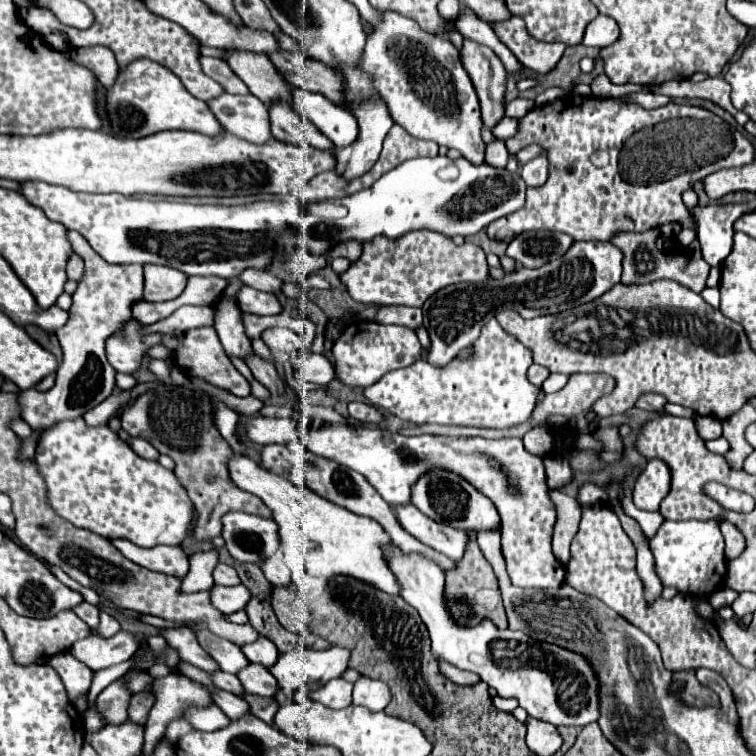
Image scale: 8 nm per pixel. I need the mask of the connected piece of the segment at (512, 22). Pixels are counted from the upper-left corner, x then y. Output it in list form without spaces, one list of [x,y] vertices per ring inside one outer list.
[[[511,17],[507,21],[489,23],[497,37],[513,51],[513,55],[529,69],[537,71],[539,75],[547,75],[553,71],[563,57],[565,45],[563,43],[545,43],[527,35],[525,23],[519,17]]]

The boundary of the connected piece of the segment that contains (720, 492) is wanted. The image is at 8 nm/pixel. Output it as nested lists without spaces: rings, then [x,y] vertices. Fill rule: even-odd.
[[[707,483],[704,487],[705,493],[715,499],[723,508],[749,513],[755,507],[754,499],[747,493],[729,489],[720,483]]]

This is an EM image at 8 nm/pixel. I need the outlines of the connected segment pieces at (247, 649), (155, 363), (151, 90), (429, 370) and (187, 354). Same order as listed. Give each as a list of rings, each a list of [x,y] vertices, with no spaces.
[[[259,637],[255,643],[249,643],[249,645],[243,645],[241,651],[247,655],[247,659],[251,663],[259,663],[263,667],[271,667],[275,665],[277,657],[279,657],[279,651],[277,647],[267,639],[267,637]]]
[[[151,359],[151,371],[163,383],[171,383],[171,369],[164,360]]]
[[[139,59],[131,63],[117,77],[115,85],[107,91],[107,111],[113,133],[121,137],[139,139],[165,129],[197,131],[209,137],[223,133],[221,123],[213,119],[211,109],[205,105],[205,101],[195,99],[187,89],[183,89],[181,79],[173,71],[147,59]]]
[[[497,319],[483,325],[479,339],[469,349],[469,357],[455,357],[445,367],[435,367],[427,361],[431,349],[423,347],[413,365],[385,373],[377,383],[363,389],[363,397],[415,425],[437,423],[503,429],[527,421],[539,395],[539,389],[527,379],[527,369],[533,365],[531,349],[507,333]]]
[[[199,327],[199,329],[185,331],[183,339],[181,339],[181,347],[173,353],[173,359],[175,359],[175,365],[181,367],[187,375],[201,377],[201,379],[205,379],[217,387],[231,391],[233,395],[239,395],[239,397],[249,395],[247,379],[233,367],[231,359],[225,355],[225,351],[217,339],[217,331],[213,327]]]

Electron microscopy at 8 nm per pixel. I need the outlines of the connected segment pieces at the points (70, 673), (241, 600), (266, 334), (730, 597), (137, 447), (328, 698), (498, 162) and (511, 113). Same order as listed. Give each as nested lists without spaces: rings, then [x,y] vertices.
[[[69,651],[51,657],[49,665],[63,679],[63,685],[65,685],[71,701],[77,701],[79,697],[89,693],[89,687],[91,687],[91,681],[93,681],[93,669],[89,669],[85,663],[75,659]]]
[[[213,585],[211,589],[211,603],[225,615],[231,615],[235,611],[245,609],[247,599],[251,597],[251,593],[247,591],[247,587],[243,585],[235,585],[235,587],[221,587],[221,585]]]
[[[273,327],[273,329],[267,329],[263,331],[261,339],[265,341],[265,345],[271,349],[271,351],[295,351],[295,347],[301,347],[303,345],[303,339],[291,331],[291,329],[281,329],[281,327]]]
[[[721,587],[719,591],[715,591],[713,595],[711,595],[711,605],[713,605],[713,609],[721,609],[721,607],[729,607],[735,599],[739,597],[739,593],[735,593],[735,591],[731,591],[729,587]]]
[[[129,439],[129,445],[131,449],[141,455],[143,459],[151,459],[151,461],[157,461],[159,459],[159,451],[149,443],[149,441],[143,441],[143,439]]]
[[[333,679],[325,687],[311,691],[309,697],[313,701],[323,703],[329,709],[343,709],[343,707],[351,705],[351,693],[353,693],[353,683],[349,683],[345,679]]]
[[[495,139],[493,143],[487,145],[487,153],[485,153],[485,163],[491,165],[491,167],[503,167],[507,165],[507,159],[509,159],[509,151],[505,147],[503,141]]]
[[[517,97],[517,99],[513,99],[511,103],[507,103],[507,107],[505,107],[505,115],[507,115],[507,117],[519,117],[519,119],[521,119],[521,117],[527,115],[533,107],[535,107],[535,101]]]

